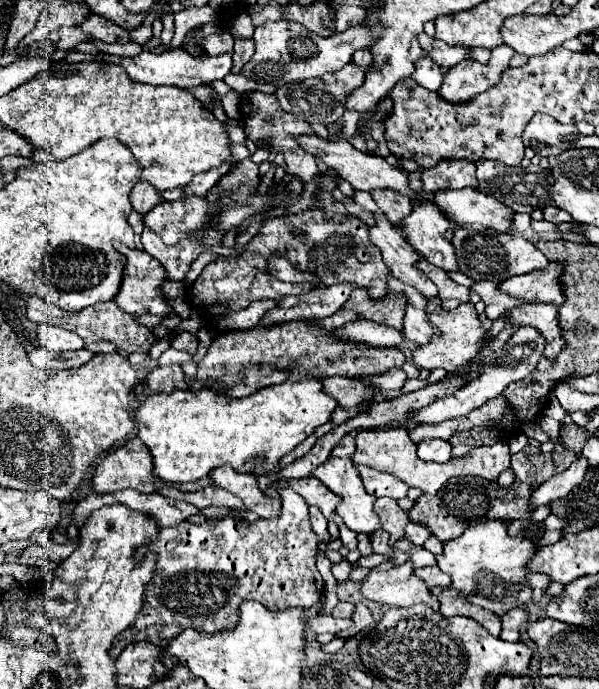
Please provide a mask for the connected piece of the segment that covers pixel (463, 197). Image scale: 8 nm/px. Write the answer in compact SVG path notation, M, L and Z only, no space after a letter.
M476 188L440 190L436 192L434 202L454 226L482 224L496 232L508 232L512 226L514 212L494 196L482 194Z

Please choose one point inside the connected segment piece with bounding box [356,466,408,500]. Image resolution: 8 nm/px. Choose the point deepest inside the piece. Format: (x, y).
(378, 484)

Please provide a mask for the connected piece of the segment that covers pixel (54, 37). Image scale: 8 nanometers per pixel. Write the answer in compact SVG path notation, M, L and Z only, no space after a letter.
M64 26L64 28L58 28L54 30L48 40L58 48L58 50L72 50L76 48L76 44L88 40L90 36L86 32L80 30L80 26Z

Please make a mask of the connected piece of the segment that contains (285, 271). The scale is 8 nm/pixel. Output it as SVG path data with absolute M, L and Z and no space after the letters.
M272 256L270 258L270 272L280 278L280 280L290 280L290 282L318 282L314 280L312 274L298 272L284 256Z

